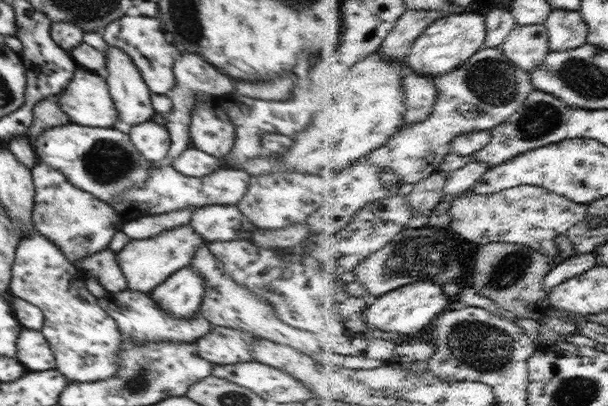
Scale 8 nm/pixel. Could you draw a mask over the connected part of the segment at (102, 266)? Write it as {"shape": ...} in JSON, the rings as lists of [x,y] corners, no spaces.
{"shape":[[[109,247],[77,260],[76,266],[86,278],[95,277],[106,291],[120,292],[127,289],[127,280],[118,264],[117,253]]]}

